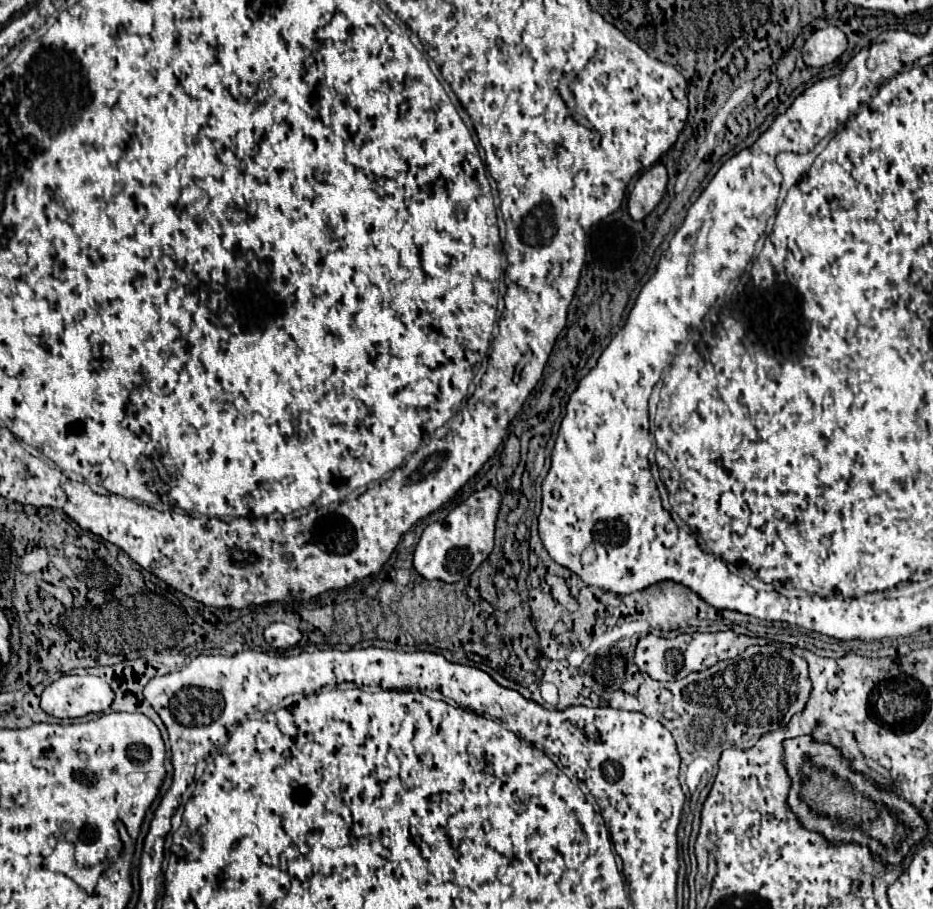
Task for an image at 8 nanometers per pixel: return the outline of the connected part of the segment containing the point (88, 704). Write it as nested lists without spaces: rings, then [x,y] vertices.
[[[64,674],[41,693],[41,709],[59,719],[75,719],[107,711],[113,697],[109,685],[95,675]]]

